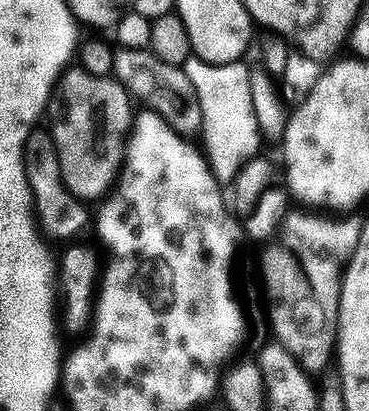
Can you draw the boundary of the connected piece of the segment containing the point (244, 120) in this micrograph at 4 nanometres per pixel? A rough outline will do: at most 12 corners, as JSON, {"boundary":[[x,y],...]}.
{"boundary":[[242,60],[183,64],[201,109],[199,139],[218,184],[263,140]]}

